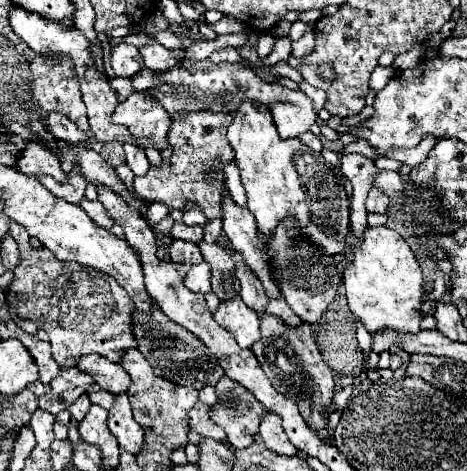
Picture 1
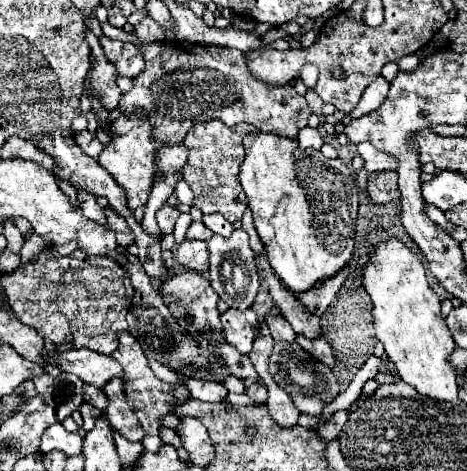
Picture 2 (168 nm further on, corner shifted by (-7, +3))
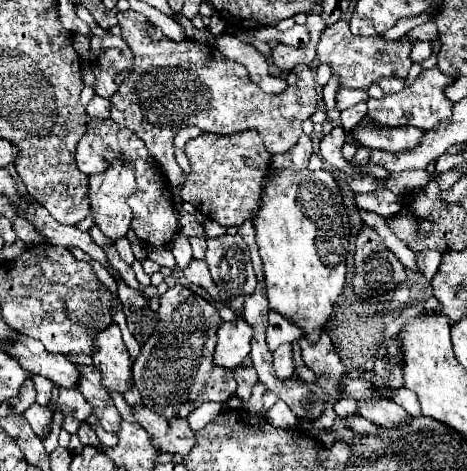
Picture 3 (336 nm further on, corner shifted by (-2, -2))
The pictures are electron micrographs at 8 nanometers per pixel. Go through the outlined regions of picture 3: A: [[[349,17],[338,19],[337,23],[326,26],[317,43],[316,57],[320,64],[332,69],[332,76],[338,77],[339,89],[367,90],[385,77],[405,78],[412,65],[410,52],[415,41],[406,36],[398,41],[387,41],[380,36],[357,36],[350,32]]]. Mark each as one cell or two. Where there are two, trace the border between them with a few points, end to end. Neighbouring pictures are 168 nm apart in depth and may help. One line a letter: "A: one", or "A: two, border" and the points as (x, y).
A: one

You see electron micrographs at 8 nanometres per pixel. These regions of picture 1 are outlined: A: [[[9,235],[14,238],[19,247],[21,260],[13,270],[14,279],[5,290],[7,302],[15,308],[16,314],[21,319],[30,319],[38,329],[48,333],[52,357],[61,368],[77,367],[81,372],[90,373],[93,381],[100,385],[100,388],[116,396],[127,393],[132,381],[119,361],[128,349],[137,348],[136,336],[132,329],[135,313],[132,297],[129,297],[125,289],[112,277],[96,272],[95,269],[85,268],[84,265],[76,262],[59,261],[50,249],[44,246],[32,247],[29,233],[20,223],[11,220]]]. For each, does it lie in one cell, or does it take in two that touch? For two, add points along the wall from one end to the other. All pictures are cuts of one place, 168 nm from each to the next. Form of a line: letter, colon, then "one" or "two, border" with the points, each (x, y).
A: two, border (118, 362), (95, 352), (90, 352), (85, 354), (76, 363), (77, 366)

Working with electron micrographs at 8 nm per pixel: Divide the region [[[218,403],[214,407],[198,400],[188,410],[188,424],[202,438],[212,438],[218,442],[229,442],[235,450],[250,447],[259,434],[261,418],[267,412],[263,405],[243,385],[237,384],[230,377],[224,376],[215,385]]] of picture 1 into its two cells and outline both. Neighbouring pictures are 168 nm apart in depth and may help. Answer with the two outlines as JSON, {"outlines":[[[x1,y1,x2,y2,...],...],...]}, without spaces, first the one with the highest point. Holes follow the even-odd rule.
{"outlines":[[[224,376,215,385,218,403,209,409,211,418,224,430,235,450,250,447,259,434,261,418,267,412,243,385]],[[198,400,192,409,188,410,188,424,192,431,196,431,202,438,212,438,218,442,226,442,224,430,211,418,211,407]]]}

